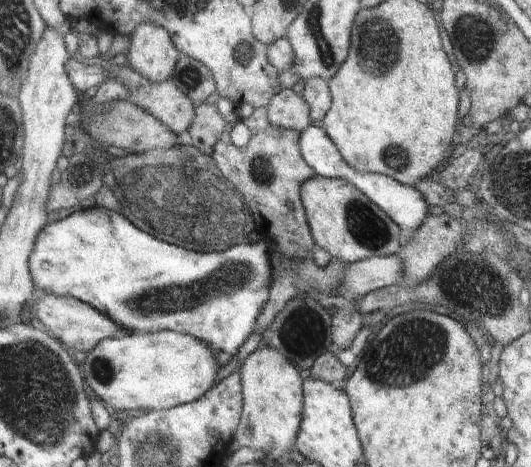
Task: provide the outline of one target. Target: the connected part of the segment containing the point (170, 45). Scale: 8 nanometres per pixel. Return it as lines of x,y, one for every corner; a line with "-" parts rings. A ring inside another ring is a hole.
155,23
136,29
126,55
132,70
151,83
168,80
177,64
177,50
170,32

